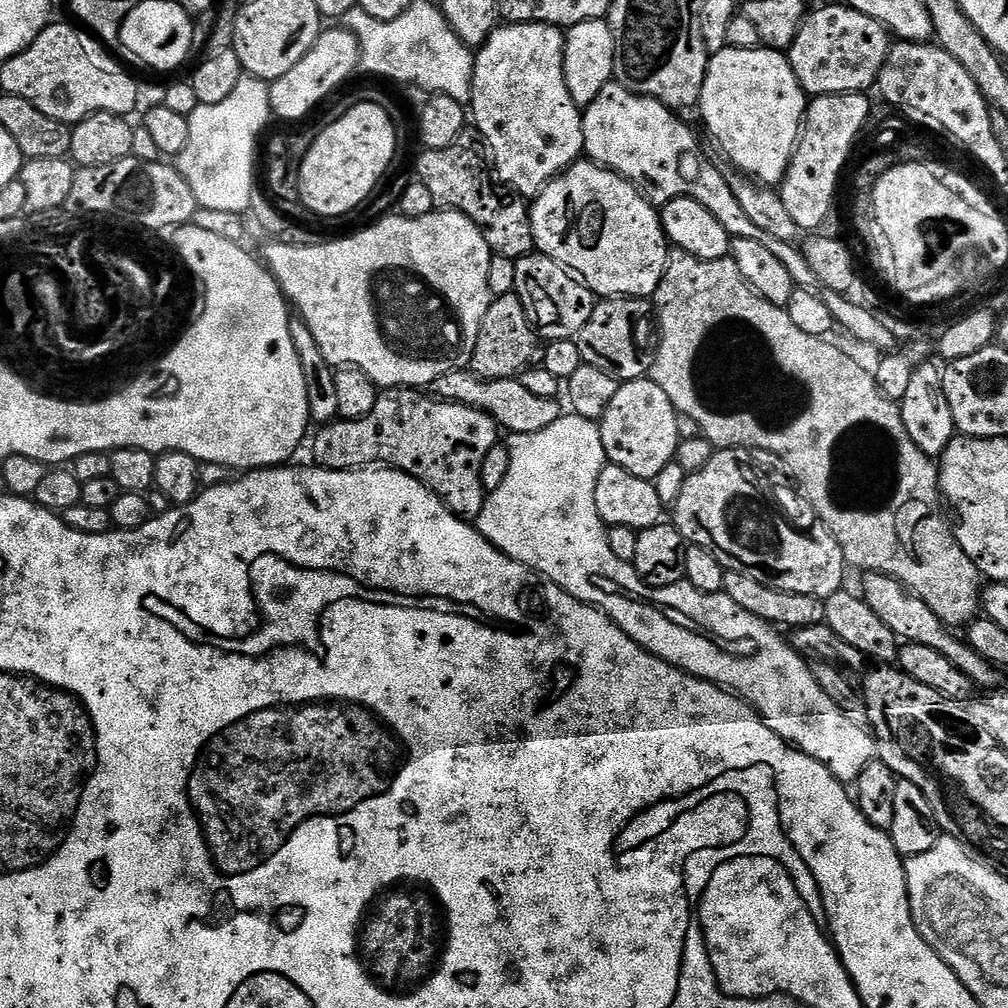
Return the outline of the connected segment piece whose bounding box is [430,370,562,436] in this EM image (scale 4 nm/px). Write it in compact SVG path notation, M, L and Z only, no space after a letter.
M461 370L447 372L438 377L430 385L433 397L450 404L464 404L467 408L477 408L480 412L487 412L501 429L504 428L512 436L534 434L538 430L546 430L562 415L562 404L559 399L542 398L532 394L522 386L519 378L514 380L481 380L472 375L471 371Z

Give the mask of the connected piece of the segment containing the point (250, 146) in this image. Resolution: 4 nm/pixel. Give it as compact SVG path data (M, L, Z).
M243 75L234 86L234 94L214 106L200 104L188 115L190 139L186 142L186 150L175 157L174 166L186 178L190 190L194 190L194 198L201 209L208 212L225 212L232 216L235 212L248 212L250 198L256 184L256 143L268 123L273 123L272 103L270 102L270 84L267 80L259 80L256 76Z

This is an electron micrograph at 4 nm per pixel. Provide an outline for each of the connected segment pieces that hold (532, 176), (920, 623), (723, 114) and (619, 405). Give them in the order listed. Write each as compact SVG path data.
M509 24L497 27L490 38L480 45L475 53L476 65L474 66L474 82L472 83L472 102L470 116L476 119L475 131L484 137L487 151L490 153L491 163L494 165L494 175L505 189L511 190L517 196L535 198L550 181L559 176L561 172L584 156L584 118L581 105L570 98L570 90L566 86L566 74L564 73L564 38L565 33L552 24Z
M869 572L863 579L863 600L870 606L870 610L874 610L874 614L878 614L878 618L882 618L882 622L886 622L886 626L890 626L890 630L897 638L909 644L930 646L930 650L936 650L944 655L977 689L992 688L999 682L1002 676L1001 669L991 664L989 660L984 660L961 637L959 640L958 637L952 636L953 629L942 623L938 614L934 614L934 610L930 610L926 602L913 596L903 584L890 579L889 576L879 576L877 572Z
M763 46L754 50L727 47L708 57L698 113L737 173L757 184L779 186L800 139L809 103L785 53Z
M626 380L614 394L606 414L600 421L600 437L607 463L630 470L634 478L655 481L666 465L673 463L681 439L678 434L680 413L666 398L666 390L651 380Z

